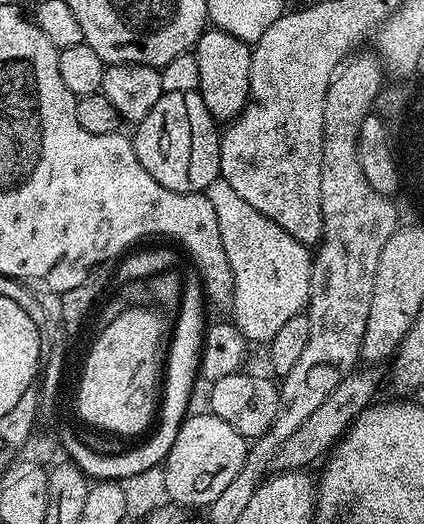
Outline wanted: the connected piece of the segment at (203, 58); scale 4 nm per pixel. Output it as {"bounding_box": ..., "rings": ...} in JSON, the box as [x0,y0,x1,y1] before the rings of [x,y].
{"bounding_box":[194,29,252,123],"rings":[[[205,29],[194,47],[200,85],[198,93],[217,123],[233,121],[248,103],[248,76],[252,69],[252,52],[249,43],[239,42],[225,30]]]}

